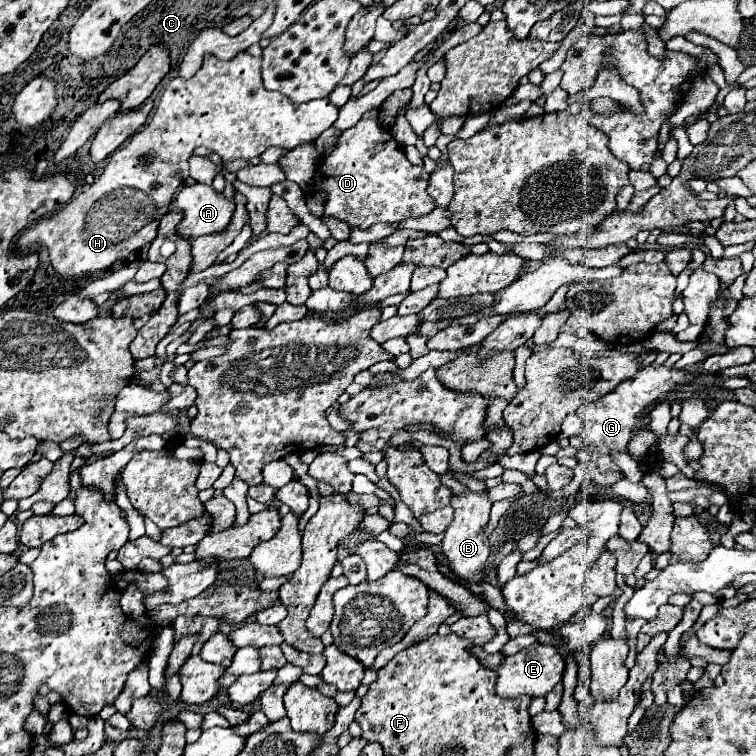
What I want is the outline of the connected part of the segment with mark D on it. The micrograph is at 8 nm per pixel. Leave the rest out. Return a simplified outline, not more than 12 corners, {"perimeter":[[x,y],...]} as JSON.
{"perimeter":[[367,114],[321,160],[325,216],[429,214],[425,168]]}

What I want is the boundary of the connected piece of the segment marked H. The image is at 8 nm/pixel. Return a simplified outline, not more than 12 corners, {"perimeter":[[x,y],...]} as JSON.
{"perimeter":[[205,58],[151,122],[17,250],[57,276],[157,236],[193,148],[223,160],[313,142],[337,120],[261,80],[261,58]]}

